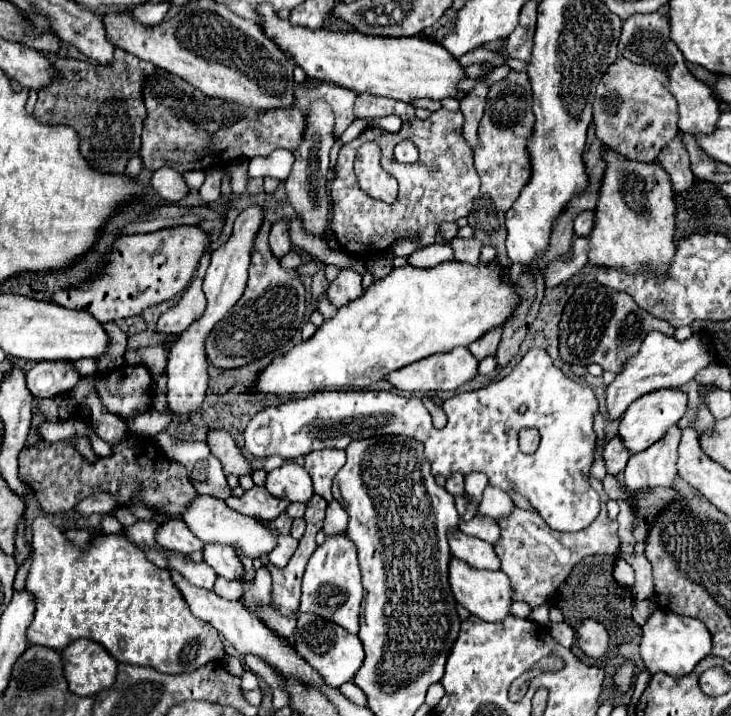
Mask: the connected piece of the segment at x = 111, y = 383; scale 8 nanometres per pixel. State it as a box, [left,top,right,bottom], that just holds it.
[95,365,153,417]

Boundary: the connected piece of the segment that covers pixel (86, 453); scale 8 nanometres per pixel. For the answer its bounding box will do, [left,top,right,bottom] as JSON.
[73,437,97,461]

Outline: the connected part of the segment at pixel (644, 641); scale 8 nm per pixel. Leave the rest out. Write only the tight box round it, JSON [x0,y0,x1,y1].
[641,609,713,677]

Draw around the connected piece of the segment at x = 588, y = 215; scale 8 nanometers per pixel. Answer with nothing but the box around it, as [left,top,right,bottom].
[575,211,593,237]

